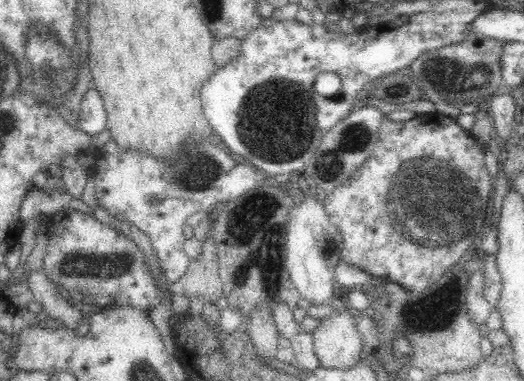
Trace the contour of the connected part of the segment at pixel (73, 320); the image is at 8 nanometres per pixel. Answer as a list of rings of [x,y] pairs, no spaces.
[[[42,268],[31,271],[27,276],[27,285],[31,290],[34,301],[42,307],[44,315],[58,320],[62,327],[77,329],[83,319],[83,313],[62,298],[53,283]]]

